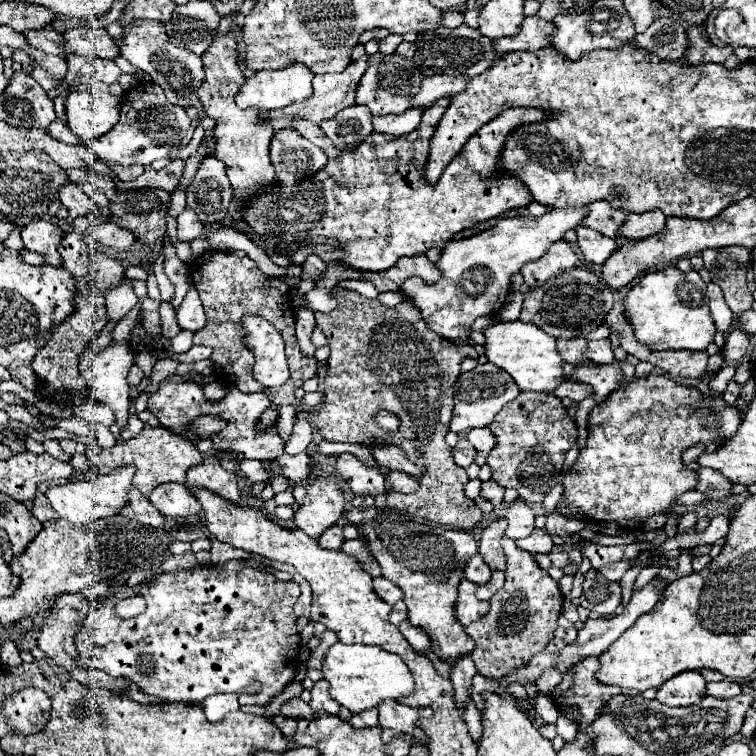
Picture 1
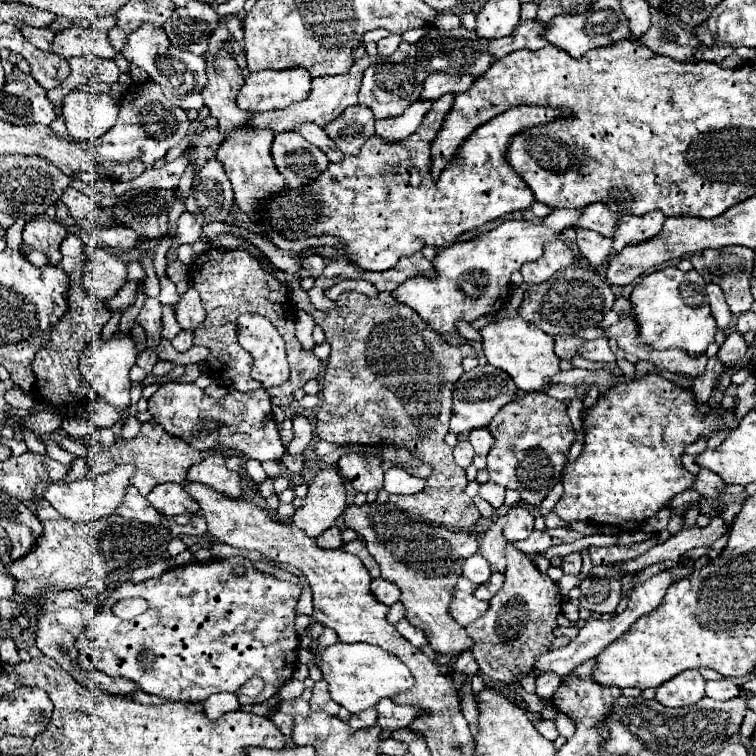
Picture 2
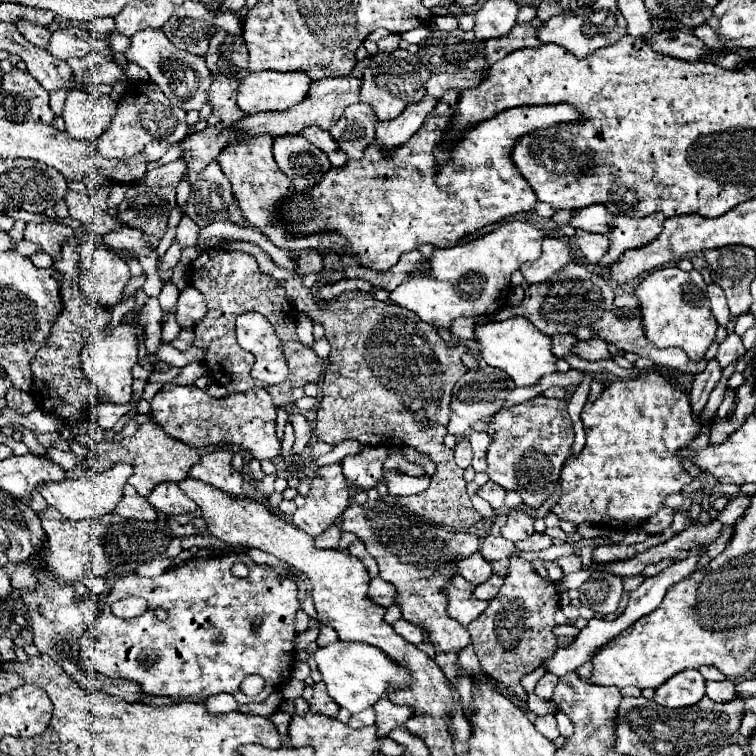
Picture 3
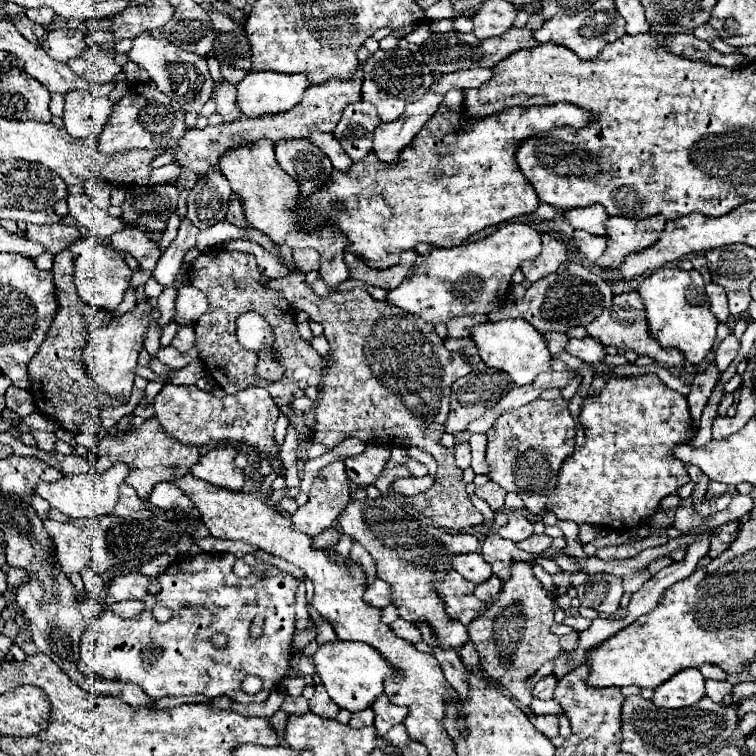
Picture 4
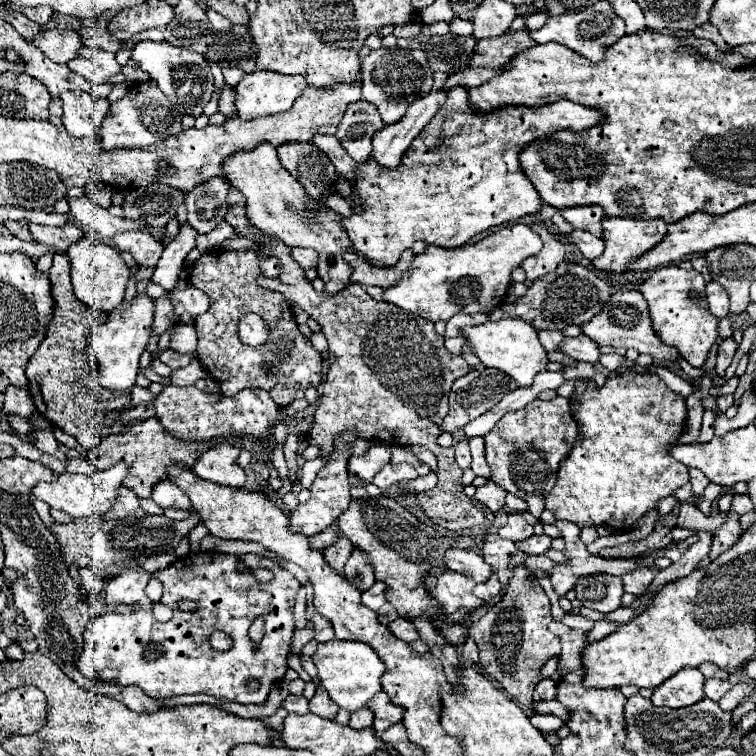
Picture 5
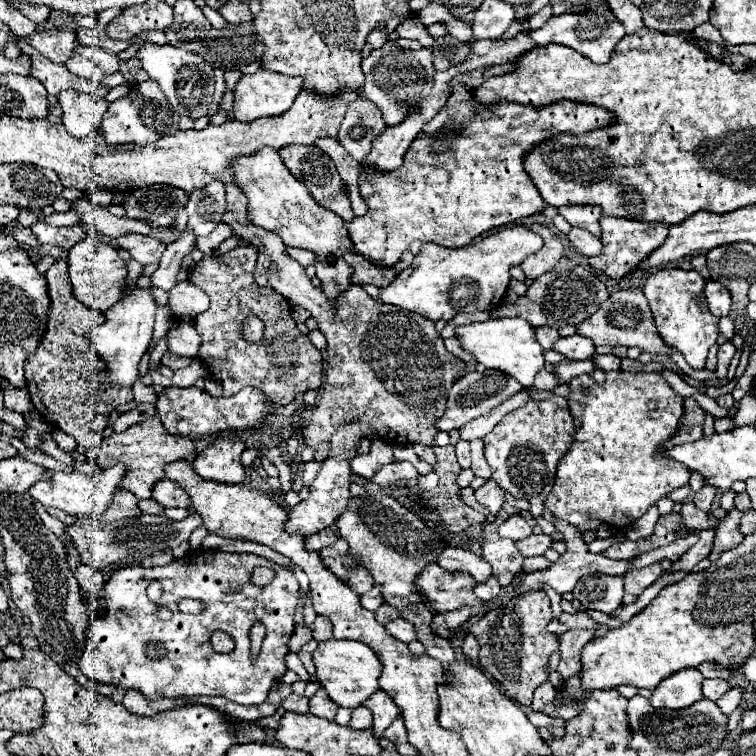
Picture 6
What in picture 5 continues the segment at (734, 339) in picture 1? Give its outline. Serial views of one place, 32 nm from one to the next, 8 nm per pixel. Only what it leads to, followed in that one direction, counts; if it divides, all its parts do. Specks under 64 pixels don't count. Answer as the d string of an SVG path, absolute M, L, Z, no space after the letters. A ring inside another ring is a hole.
M726 338L726 340L720 344L720 348L718 348L718 362L716 362L716 374L718 374L720 378L724 376L726 368L730 366L732 356L736 354L736 350L738 350L738 344L736 344L732 338Z

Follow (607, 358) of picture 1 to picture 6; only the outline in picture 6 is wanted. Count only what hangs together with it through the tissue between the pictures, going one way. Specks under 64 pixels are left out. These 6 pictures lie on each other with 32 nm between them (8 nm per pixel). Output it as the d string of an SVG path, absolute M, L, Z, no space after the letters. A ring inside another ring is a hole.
M566 336L566 338L558 338L552 346L556 352L560 352L566 358L572 360L590 360L596 350L594 350L594 342L582 336Z

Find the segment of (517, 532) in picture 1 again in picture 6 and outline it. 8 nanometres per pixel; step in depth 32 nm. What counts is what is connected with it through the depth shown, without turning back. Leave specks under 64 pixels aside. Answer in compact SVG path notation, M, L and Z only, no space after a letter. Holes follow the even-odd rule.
M512 514L506 522L502 522L498 526L498 534L504 538L510 538L510 540L522 540L532 534L532 526L528 524L528 520L522 514Z

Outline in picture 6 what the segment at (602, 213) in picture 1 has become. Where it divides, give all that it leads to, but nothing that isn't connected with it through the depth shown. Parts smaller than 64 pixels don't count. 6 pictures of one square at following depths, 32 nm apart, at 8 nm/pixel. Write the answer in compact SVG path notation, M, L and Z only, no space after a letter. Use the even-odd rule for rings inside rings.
M570 204L570 206L562 206L560 214L568 220L568 224L584 228L584 230L592 232L594 236L600 236L600 224L598 224L598 218L602 216L600 208Z

